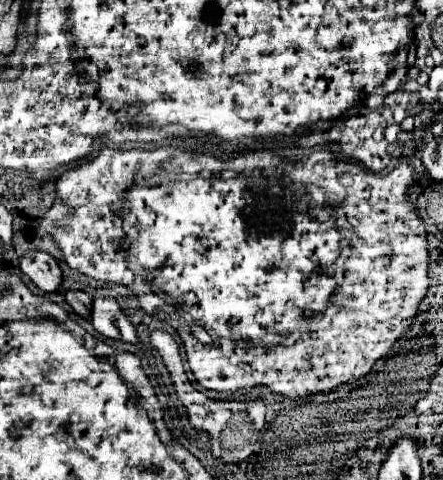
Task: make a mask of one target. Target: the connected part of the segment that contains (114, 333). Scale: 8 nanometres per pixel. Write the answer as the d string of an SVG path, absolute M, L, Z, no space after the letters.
M95 298L91 304L91 322L107 338L137 344L137 334L115 298Z

